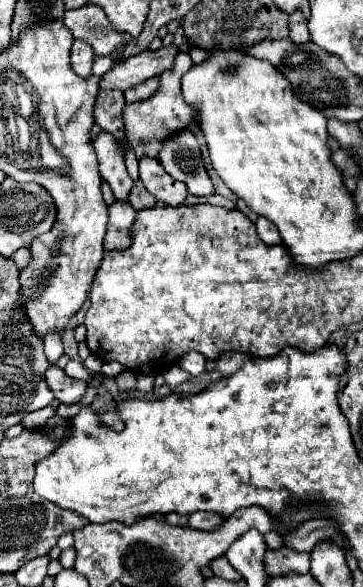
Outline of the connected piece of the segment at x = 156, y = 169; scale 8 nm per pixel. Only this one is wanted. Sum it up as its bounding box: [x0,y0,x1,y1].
[139,159,187,205]

